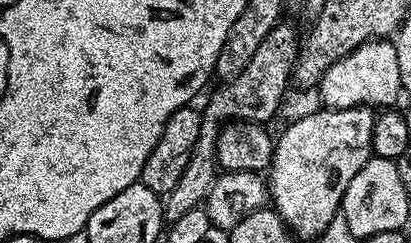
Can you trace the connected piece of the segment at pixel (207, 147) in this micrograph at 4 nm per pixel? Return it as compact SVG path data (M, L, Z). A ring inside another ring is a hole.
M286 25L274 26L272 32L264 36L264 44L256 48L252 60L248 60L244 72L240 72L240 76L236 76L225 88L222 88L226 90L216 91L206 107L201 107L200 136L188 160L188 168L184 168L184 176L180 176L176 188L172 188L172 192L164 196L164 218L167 223L180 220L184 212L205 203L216 177L215 150L220 127L231 122L266 124L269 123L269 118L281 108L282 97L286 94L286 85L289 87L292 82L294 62L298 59L300 45L300 34Z

